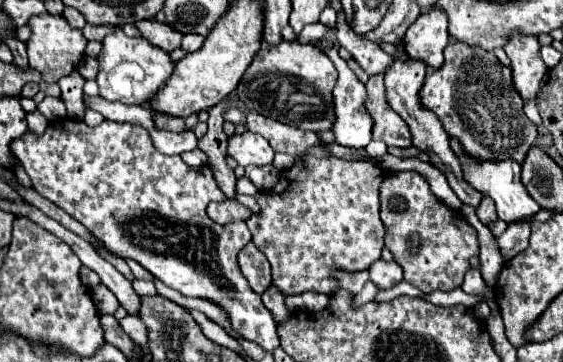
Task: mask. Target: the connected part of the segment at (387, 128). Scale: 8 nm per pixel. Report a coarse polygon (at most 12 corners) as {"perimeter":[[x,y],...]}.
{"perimeter":[[383,75],[367,87],[367,113],[373,139],[393,147],[411,147],[407,123],[385,99]]}

